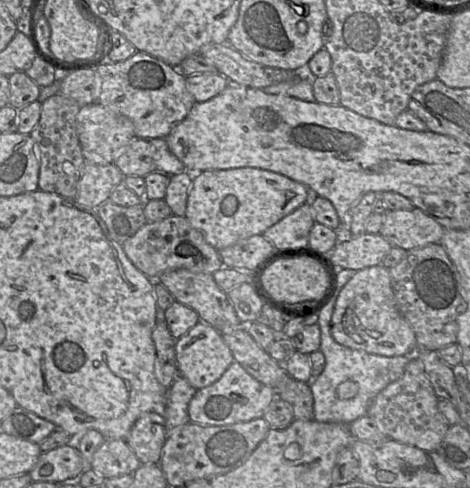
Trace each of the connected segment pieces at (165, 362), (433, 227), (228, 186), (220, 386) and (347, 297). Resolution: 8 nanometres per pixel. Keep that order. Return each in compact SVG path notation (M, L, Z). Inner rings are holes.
M166 322L156 323L152 339L156 348L156 378L163 387L169 389L179 374L176 364L176 339L172 336Z
M417 207L387 211L380 229L380 235L392 247L405 250L441 243L444 232L445 229L435 219Z
M241 167L192 173L185 217L217 250L263 233L306 203L308 188L282 174Z
M234 361L219 380L196 392L189 403L189 422L201 426L222 426L248 422L263 417L275 398L275 389L260 383L238 362Z
M377 265L359 270L341 289L331 318L331 335L337 343L385 357L417 352L416 335L397 307L389 269Z

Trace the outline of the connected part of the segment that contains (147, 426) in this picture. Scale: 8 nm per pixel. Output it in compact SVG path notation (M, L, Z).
M148 412L135 422L126 442L142 464L159 464L167 435L162 412Z

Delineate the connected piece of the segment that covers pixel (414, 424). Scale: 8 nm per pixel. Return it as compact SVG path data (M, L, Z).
M410 357L403 375L386 386L371 401L367 416L372 418L379 430L397 442L433 452L440 446L450 424L438 409L439 398L427 377L419 357Z

